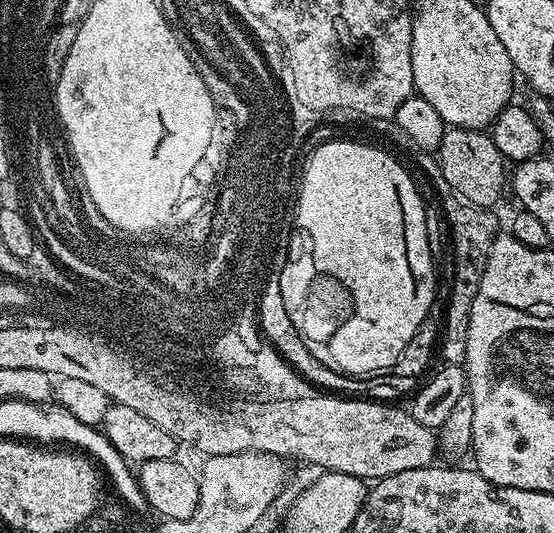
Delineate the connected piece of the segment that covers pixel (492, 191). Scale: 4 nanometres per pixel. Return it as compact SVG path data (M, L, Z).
M448 127L441 137L437 158L439 158L438 174L443 175L452 189L461 197L465 197L465 201L473 201L473 205L482 207L496 206L495 202L503 195L503 187L505 191L505 184L509 179L509 167L497 145L493 145L491 136L486 130Z

